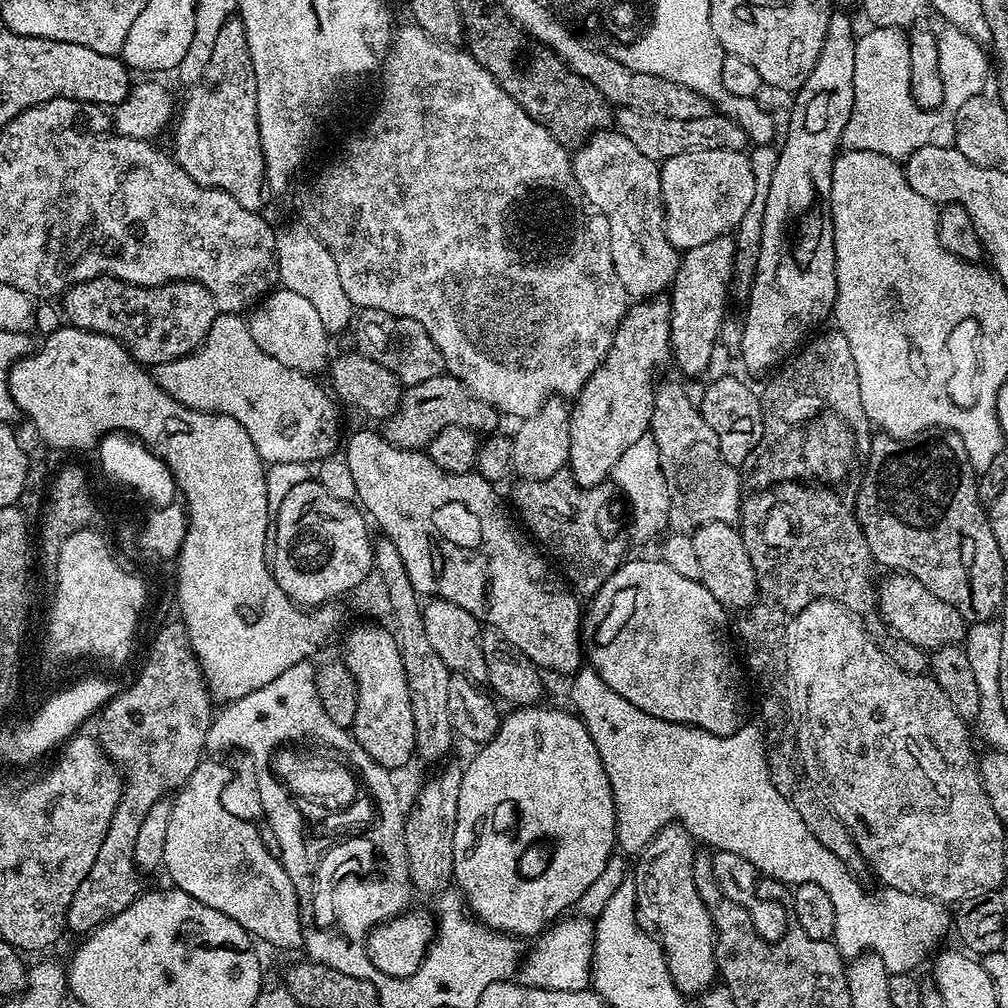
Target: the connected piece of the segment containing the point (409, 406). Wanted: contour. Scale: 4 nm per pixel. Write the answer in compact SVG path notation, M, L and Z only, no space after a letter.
M445 374L426 378L426 382L407 385L400 397L400 409L390 419L383 421L382 435L386 443L396 448L424 450L436 437L438 430L446 430L446 426L462 426L477 434L488 434L495 429L492 427L496 419L498 413L495 408L479 400L455 376Z

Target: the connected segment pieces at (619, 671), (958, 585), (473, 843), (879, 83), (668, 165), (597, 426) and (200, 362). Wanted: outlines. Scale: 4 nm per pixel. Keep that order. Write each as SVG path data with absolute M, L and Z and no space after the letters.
M628 558L621 564L619 570L597 590L595 596L591 597L589 604L592 605L589 608L587 605L586 615L582 620L582 644L586 649L587 659L588 656L592 659L589 660L591 667L599 672L602 680L610 686L611 690L617 691L622 698L626 698L631 704L638 706L638 710L642 710L654 718L662 718L666 722L688 724L691 728L701 728L715 736L733 736L740 729L736 725L736 692L732 685L732 668L728 668L734 661L734 654L728 649L727 638L720 636L728 624L729 613L724 605L718 602L718 598L714 598L714 594L710 594L710 590L706 590L706 586L701 584L699 579L691 580L688 577L682 577L663 558L656 558L656 560Z
M929 430L919 438L911 440L899 440L896 436L876 434L872 438L868 467L864 470L860 491L856 493L856 517L862 526L862 533L866 536L866 546L870 546L873 561L879 567L881 564L882 567L888 568L884 570L903 572L905 576L912 576L918 582L922 582L922 586L926 586L926 590L930 590L930 594L938 594L938 598L942 598L942 602L950 602L950 606L954 606L954 610L958 610L958 614L962 614L965 622L992 620L1000 611L1000 603L1006 599L1006 592L1004 592L1006 561L1002 558L1002 550L998 548L998 542L994 538L994 530L992 523L988 521L987 511L980 502L977 481L977 473L968 461L966 446L956 432Z
M520 706L509 711L512 713L501 719L496 736L477 751L480 753L469 764L463 765L462 786L458 790L458 818L454 826L455 883L471 915L484 927L491 928L493 932L506 932L509 936L517 938L535 938L553 922L559 921L567 913L564 912L567 908L575 909L582 894L597 881L617 847L614 798L606 770L603 769L602 758L599 757L593 738L575 711L563 712L560 708L544 707Z
M948 26L943 33L939 33L940 42L940 69L944 83L944 96L942 107L939 110L925 110L919 108L912 101L910 94L910 50L908 49L908 36L899 28L873 28L861 35L856 42L854 50L854 110L850 114L850 122L846 122L846 130L842 130L840 147L845 152L866 150L874 154L882 154L891 160L903 161L912 155L914 150L929 144L930 146L949 146L956 139L955 114L970 98L981 95L985 91L984 83L990 80L990 56L987 51L968 35L967 31L956 26Z
M719 148L718 150L690 150L686 154L674 154L674 158L663 161L660 164L660 193L664 203L664 229L666 238L677 250L687 250L694 246L702 246L705 242L714 242L714 238L727 236L742 222L746 210L750 210L750 202L754 202L754 170L752 161L747 151L735 152L729 148Z
M640 298L629 303L628 313L622 318L614 334L614 342L606 358L600 363L598 370L590 376L586 386L582 386L579 396L575 397L570 408L570 454L566 468L576 479L578 486L593 488L605 483L611 477L615 464L622 454L626 453L634 442L649 435L657 390L656 371L666 367L672 360L671 318L671 299Z
M217 314L206 338L194 351L177 360L155 365L154 375L158 386L162 386L162 390L166 390L170 398L182 402L182 406L190 406L203 412L217 412L239 422L246 430L246 434L250 434L265 465L282 462L311 465L333 455L341 447L341 409L337 401L327 391L324 393L312 381L315 379L309 373L282 366L282 362L270 358L270 354L266 354L266 350L262 350L262 346L254 342L248 329L248 321L243 315Z

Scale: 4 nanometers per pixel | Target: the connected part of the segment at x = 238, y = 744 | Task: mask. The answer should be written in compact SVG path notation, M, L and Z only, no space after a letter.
M312 662L295 664L290 666L290 670L278 674L278 678L274 678L274 682L266 682L266 686L262 686L258 690L250 690L250 694L246 694L242 698L225 703L224 708L215 713L212 718L212 725L206 734L206 745L216 748L245 748L250 755L250 763L256 767L256 777L258 778L258 794L264 803L263 819L274 830L274 835L280 843L280 862L287 864L289 867L301 867L304 860L304 843L303 838L296 838L292 842L288 842L288 800L293 796L291 792L276 778L270 765L273 763L273 755L281 746L287 745L288 732L312 732L312 742L329 744L330 747L338 750L341 757L348 758L353 763L353 769L360 772L362 778L366 778L366 784L369 786L369 797L375 800L382 800L384 805L393 809L395 807L395 799L399 796L398 788L392 781L393 773L389 769L383 768L378 762L374 762L374 758L370 758L366 754L366 750L362 750L362 746L358 746L358 742L353 738L351 731L347 728L339 728L336 723L331 720L326 710L322 710L322 702L318 698L318 690L316 689L316 669L317 665Z

